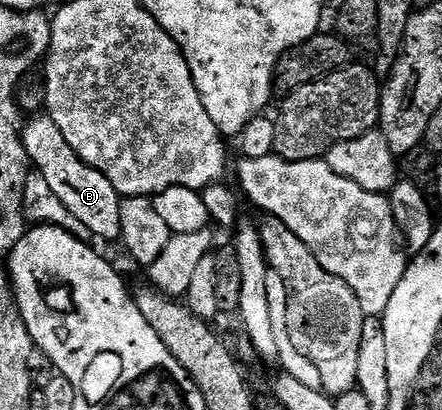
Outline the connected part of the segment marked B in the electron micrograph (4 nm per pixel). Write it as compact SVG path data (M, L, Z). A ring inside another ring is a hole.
M34 117L30 124L21 128L22 144L26 150L27 160L36 168L36 171L48 181L49 188L63 202L63 205L72 217L76 217L82 225L86 225L91 236L98 239L121 240L120 209L122 199L118 191L96 169L89 167L78 154L70 148L68 141L64 141L64 133L56 129L56 125L49 117Z

